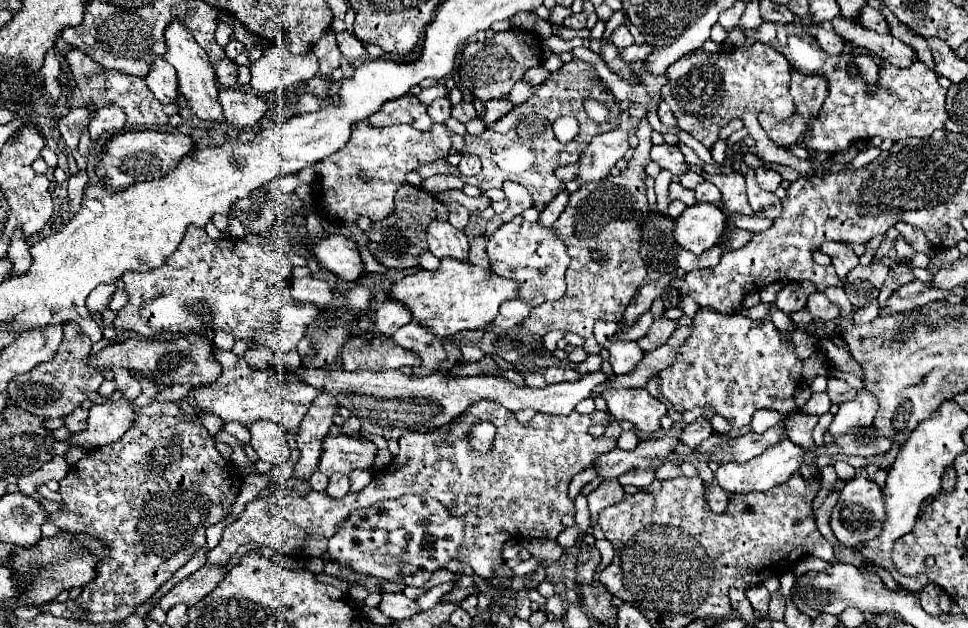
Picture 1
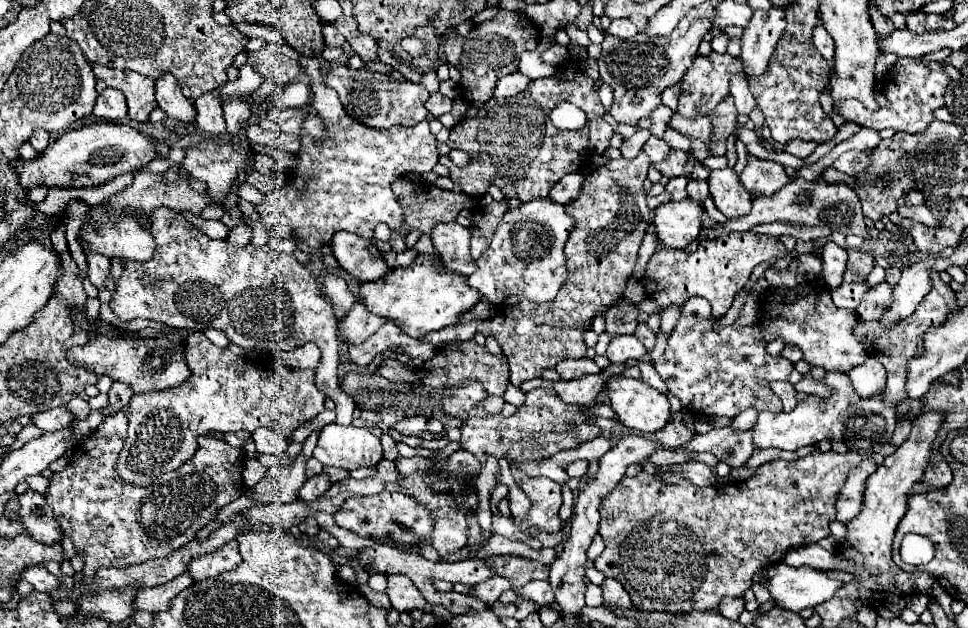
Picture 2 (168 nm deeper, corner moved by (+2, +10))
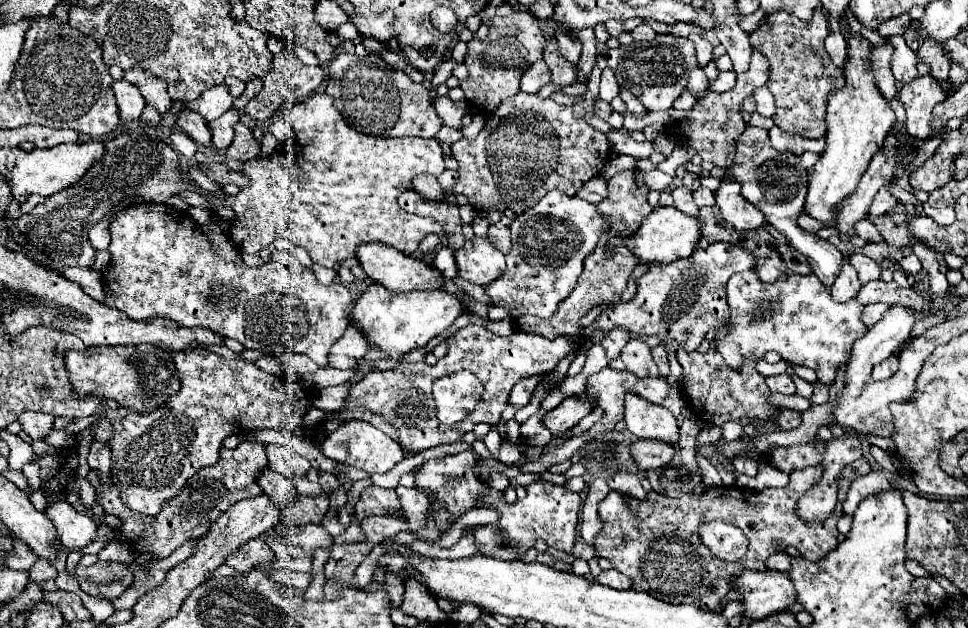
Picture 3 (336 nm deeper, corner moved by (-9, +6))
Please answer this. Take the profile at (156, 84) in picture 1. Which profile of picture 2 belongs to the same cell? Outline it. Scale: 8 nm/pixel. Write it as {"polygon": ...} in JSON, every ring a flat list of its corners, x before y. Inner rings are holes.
{"polygon":[[162,76,162,80,156,80,156,102,172,120,192,124,196,118,194,104,182,96,172,76]]}

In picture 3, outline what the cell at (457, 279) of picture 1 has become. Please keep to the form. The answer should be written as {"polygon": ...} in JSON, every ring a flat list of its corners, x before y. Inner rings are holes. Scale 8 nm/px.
{"polygon":[[371,284,363,296,355,302,353,318,355,326,367,336,367,340,391,356,401,356,415,348,427,346,435,336,443,334,461,314,463,304,455,294,445,292,443,288,437,290,413,290,413,292,391,292,381,284]]}

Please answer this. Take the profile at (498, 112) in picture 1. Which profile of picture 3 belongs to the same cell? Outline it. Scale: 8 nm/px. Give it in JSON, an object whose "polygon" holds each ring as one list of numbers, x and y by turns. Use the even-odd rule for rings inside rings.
{"polygon":[[541,58,535,64,531,64,531,68,523,74,523,78,521,78,521,92,537,94,549,82,551,82,551,72,549,72,545,60]]}

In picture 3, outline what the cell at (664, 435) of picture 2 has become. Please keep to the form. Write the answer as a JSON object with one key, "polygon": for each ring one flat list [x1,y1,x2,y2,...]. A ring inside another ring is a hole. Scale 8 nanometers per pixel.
{"polygon":[[637,440,631,446,631,454,641,470,651,470,651,468,661,468,673,460,677,454,675,444,661,444,661,440]]}

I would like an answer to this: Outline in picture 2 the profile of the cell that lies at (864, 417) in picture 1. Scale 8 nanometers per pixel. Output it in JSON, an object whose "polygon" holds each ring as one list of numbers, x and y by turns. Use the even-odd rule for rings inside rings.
{"polygon":[[868,356,862,366,852,368,848,376,854,384,854,390,864,398,874,396,880,388,886,386,886,368,874,360,874,356]]}

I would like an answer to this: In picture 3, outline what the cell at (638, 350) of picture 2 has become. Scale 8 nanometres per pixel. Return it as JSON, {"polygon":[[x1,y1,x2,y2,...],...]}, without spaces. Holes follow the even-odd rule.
{"polygon":[[629,340,621,350,621,360,625,362,625,368,635,376,659,376,657,364,651,356,651,348,643,340]]}

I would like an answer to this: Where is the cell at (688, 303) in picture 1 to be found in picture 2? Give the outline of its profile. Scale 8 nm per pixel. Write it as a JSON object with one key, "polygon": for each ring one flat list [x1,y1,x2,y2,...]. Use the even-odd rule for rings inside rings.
{"polygon":[[670,306,670,308,666,308,662,314,660,314,660,318,662,318,662,322,660,322,660,332,664,332,664,334,668,334,672,328,674,328,674,324,678,322,676,318,680,316,680,306]]}

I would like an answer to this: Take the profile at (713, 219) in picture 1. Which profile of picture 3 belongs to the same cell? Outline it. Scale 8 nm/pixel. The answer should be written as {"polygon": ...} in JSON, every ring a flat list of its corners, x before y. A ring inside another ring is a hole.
{"polygon":[[657,206,645,220,643,226,637,230,633,238,629,238,625,244,629,250,639,258,639,262,651,264,669,264,675,258,687,258,693,254,701,238,701,222,695,216,685,216,675,206]]}

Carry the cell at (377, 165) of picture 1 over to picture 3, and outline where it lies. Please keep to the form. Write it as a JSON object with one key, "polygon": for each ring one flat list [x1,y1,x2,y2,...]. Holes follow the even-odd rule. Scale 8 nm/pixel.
{"polygon":[[317,92,309,100,295,104,285,112,283,120,291,124,293,138,281,144,271,158,245,162,243,172,249,176,249,186,239,190,239,194,209,202,213,220,237,248,257,254,273,240,285,238,305,248,315,264,335,268,339,260,355,258,355,248,363,242,383,242,403,254,411,254,427,234,443,234,443,228,433,218,407,214,397,204,397,196,411,188,415,174,427,172,439,176,445,170,443,150,437,138,381,138,361,134,345,122,337,108,333,108,333,98,325,92]]}

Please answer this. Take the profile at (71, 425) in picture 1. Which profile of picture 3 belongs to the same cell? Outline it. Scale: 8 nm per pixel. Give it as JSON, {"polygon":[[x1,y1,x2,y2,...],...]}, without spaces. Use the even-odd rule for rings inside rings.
{"polygon":[[25,412,25,416,19,418,23,424,23,432,29,434,33,440,45,440,49,432,53,430,53,416,45,416,39,412]]}

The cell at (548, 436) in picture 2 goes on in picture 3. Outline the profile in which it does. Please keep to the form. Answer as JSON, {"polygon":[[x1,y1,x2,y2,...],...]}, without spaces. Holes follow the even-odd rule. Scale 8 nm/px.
{"polygon":[[457,372,441,376,433,384,433,400,437,418,443,424,459,424,481,402,481,380,471,372]]}

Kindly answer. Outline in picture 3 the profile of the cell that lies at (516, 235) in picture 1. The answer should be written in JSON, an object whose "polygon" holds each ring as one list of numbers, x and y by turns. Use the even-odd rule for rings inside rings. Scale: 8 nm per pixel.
{"polygon":[[559,190,547,192,533,208,529,208,525,214,519,214,513,224,511,224,511,250,505,256,507,258,507,268,505,274,499,276,497,280,489,282,483,286,485,294,491,298,495,306,505,308,513,318,523,316,523,314,533,314,541,318,553,316,557,310,559,302,563,302,571,290,577,284,577,278,581,276,583,270,583,260,587,254,593,252,593,248,599,242,601,232,607,228,607,220,597,212,595,204,589,204,581,198,575,196,565,196]]}

